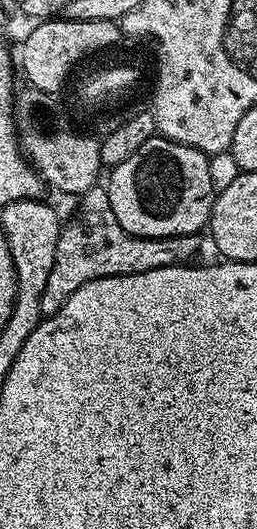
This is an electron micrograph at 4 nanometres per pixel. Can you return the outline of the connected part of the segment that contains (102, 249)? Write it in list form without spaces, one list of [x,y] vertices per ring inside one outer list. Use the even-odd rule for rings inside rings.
[[[104,184],[91,186],[88,191],[80,194],[78,201],[81,202],[78,203],[73,218],[62,224],[58,235],[54,262],[42,297],[42,311],[45,315],[59,311],[59,307],[63,307],[63,303],[67,303],[67,299],[71,299],[71,295],[79,291],[79,287],[83,287],[83,283],[115,275],[155,271],[159,267],[187,265],[196,258],[193,256],[202,239],[198,234],[140,237],[123,231],[123,227],[119,227],[119,219],[115,219],[115,211],[111,211],[109,191]]]

